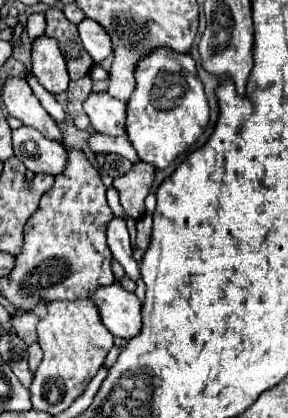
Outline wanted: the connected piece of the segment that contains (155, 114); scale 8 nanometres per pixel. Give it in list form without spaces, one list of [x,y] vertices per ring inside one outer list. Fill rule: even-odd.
[[[158,48],[158,52],[142,58],[136,68],[136,90],[126,110],[126,134],[142,162],[166,168],[176,156],[186,152],[206,132],[210,122],[210,106],[192,56]]]

